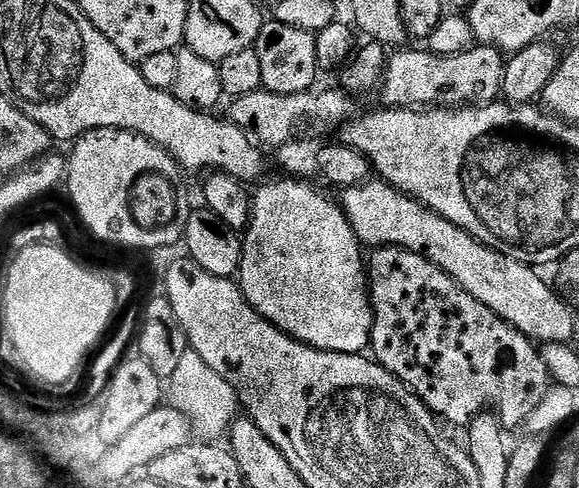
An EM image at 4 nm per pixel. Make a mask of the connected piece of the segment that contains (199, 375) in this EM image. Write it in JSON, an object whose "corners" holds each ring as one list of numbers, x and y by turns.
{"corners":[[191,349,182,356,174,376,166,379,166,402,185,414,191,420,195,433,209,444,219,443,223,439,220,437,231,431,241,409,240,397,234,388,230,388,230,384,226,384,226,380,222,380,222,376,218,376,218,372,214,372,214,368,210,368,210,364,206,364,206,360]]}

